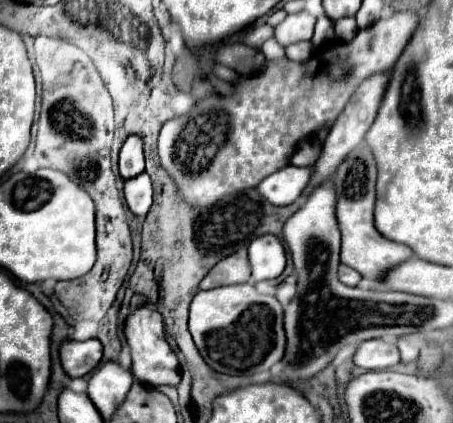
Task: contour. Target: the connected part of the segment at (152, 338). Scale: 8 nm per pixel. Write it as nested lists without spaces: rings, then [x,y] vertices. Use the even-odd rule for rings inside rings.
[[[142,306],[142,308],[134,310],[126,318],[124,334],[126,334],[130,350],[132,350],[132,374],[134,374],[136,380],[146,382],[150,386],[178,386],[180,384],[178,356],[174,354],[174,350],[166,342],[160,312],[150,310],[148,306]]]

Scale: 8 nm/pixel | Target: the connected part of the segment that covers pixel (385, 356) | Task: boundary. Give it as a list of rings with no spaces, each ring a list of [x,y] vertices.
[[[366,340],[354,354],[354,364],[364,370],[386,370],[400,362],[400,352],[394,342]]]

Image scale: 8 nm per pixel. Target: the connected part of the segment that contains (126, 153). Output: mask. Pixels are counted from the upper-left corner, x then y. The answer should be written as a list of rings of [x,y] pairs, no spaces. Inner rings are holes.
[[[128,136],[120,150],[120,176],[130,180],[144,172],[144,152],[140,136]]]

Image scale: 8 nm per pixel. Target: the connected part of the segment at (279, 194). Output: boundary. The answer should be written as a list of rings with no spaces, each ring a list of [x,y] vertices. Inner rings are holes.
[[[284,166],[278,172],[264,178],[256,188],[258,192],[270,200],[274,206],[288,206],[302,200],[304,190],[308,188],[310,180],[314,176],[314,166]]]

